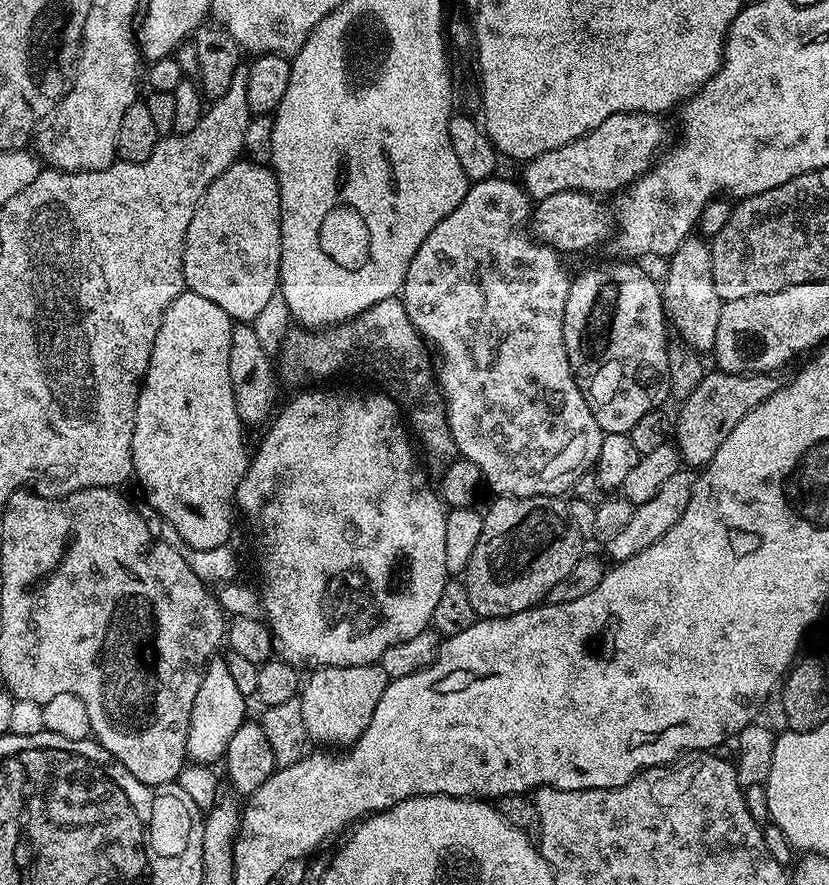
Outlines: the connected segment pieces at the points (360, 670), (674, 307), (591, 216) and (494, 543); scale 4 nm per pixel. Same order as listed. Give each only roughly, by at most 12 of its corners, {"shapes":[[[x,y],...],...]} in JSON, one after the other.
{"shapes":[[[379,663],[317,668],[298,698],[320,746],[350,746],[389,678]],[[693,234],[667,257],[666,319],[711,353],[721,299],[709,241]],[[563,192],[531,209],[530,232],[561,254],[596,248],[614,216],[595,195]],[[501,496],[462,574],[477,617],[537,607],[582,555],[555,496]]]}

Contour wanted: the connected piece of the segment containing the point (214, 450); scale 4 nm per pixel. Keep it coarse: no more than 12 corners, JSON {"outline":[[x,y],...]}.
{"outline":[[165,310],[132,471],[194,550],[231,541],[248,469],[234,321]]}

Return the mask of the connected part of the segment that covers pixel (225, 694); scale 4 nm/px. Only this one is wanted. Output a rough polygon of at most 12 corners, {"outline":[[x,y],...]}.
{"outline":[[209,660],[187,759],[215,765],[246,722],[226,662]]}

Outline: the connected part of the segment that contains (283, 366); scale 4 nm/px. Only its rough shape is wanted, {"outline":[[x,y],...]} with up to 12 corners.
{"outline":[[403,299],[293,327],[283,383],[369,376],[429,458],[457,455],[429,345]]}

